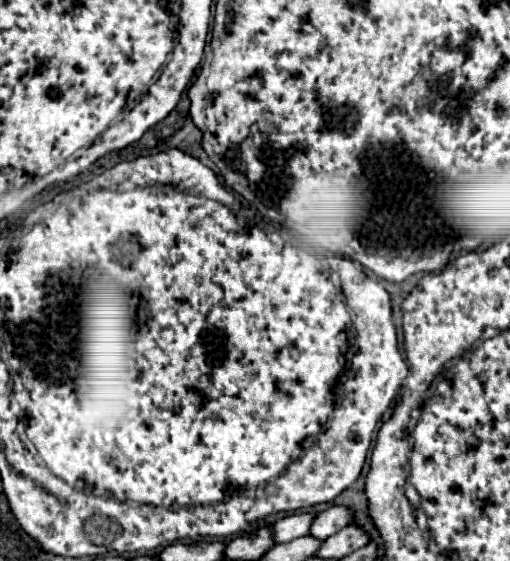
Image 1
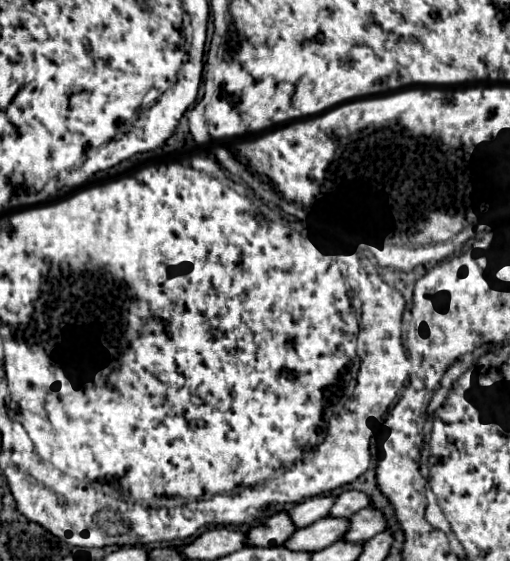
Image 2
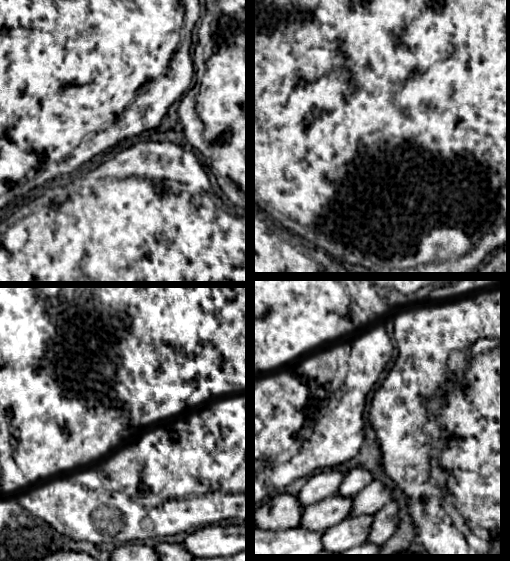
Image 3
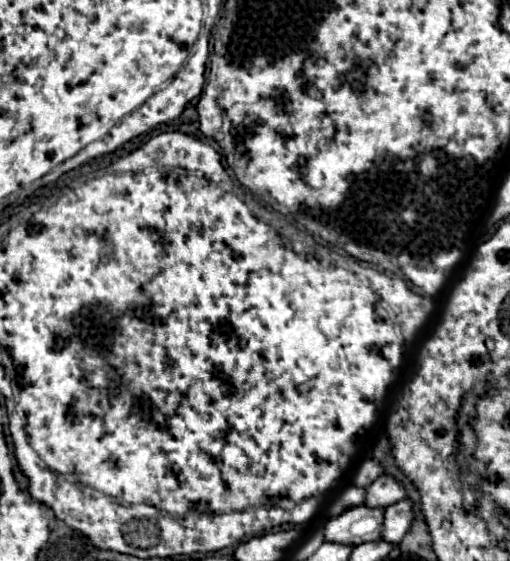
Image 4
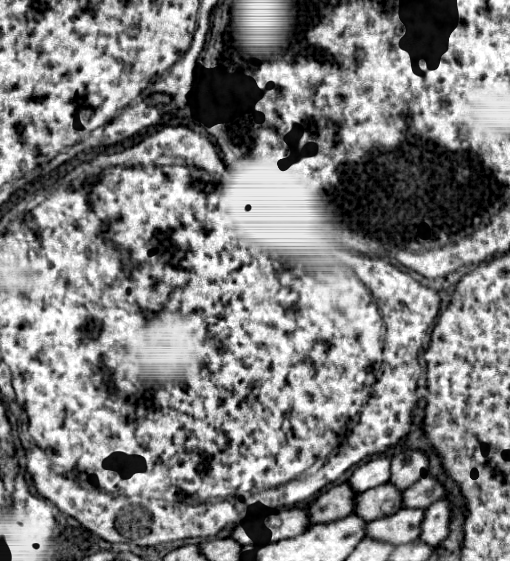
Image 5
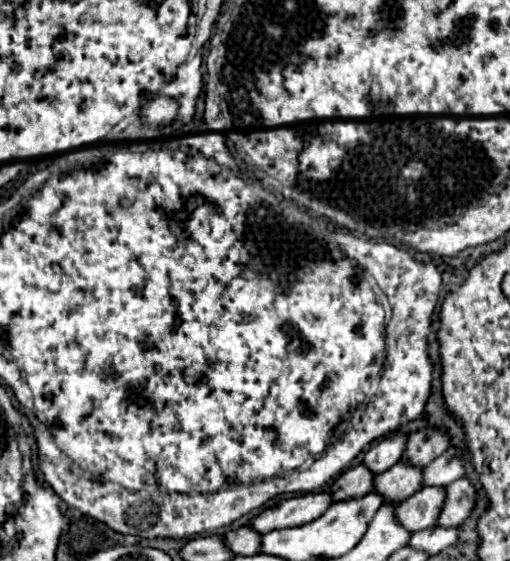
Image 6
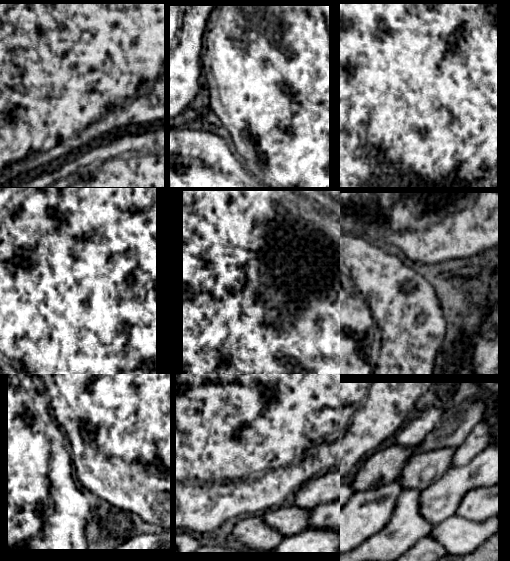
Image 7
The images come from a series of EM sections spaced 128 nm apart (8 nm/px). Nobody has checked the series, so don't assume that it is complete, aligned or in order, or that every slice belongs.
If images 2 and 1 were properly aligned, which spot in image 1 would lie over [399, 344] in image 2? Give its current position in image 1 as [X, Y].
[400, 350]

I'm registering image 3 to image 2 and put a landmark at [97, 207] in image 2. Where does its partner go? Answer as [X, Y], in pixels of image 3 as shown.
[92, 229]

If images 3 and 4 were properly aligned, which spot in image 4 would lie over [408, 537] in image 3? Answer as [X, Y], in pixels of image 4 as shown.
[403, 544]

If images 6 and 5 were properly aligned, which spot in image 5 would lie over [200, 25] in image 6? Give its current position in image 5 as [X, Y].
[199, 18]

